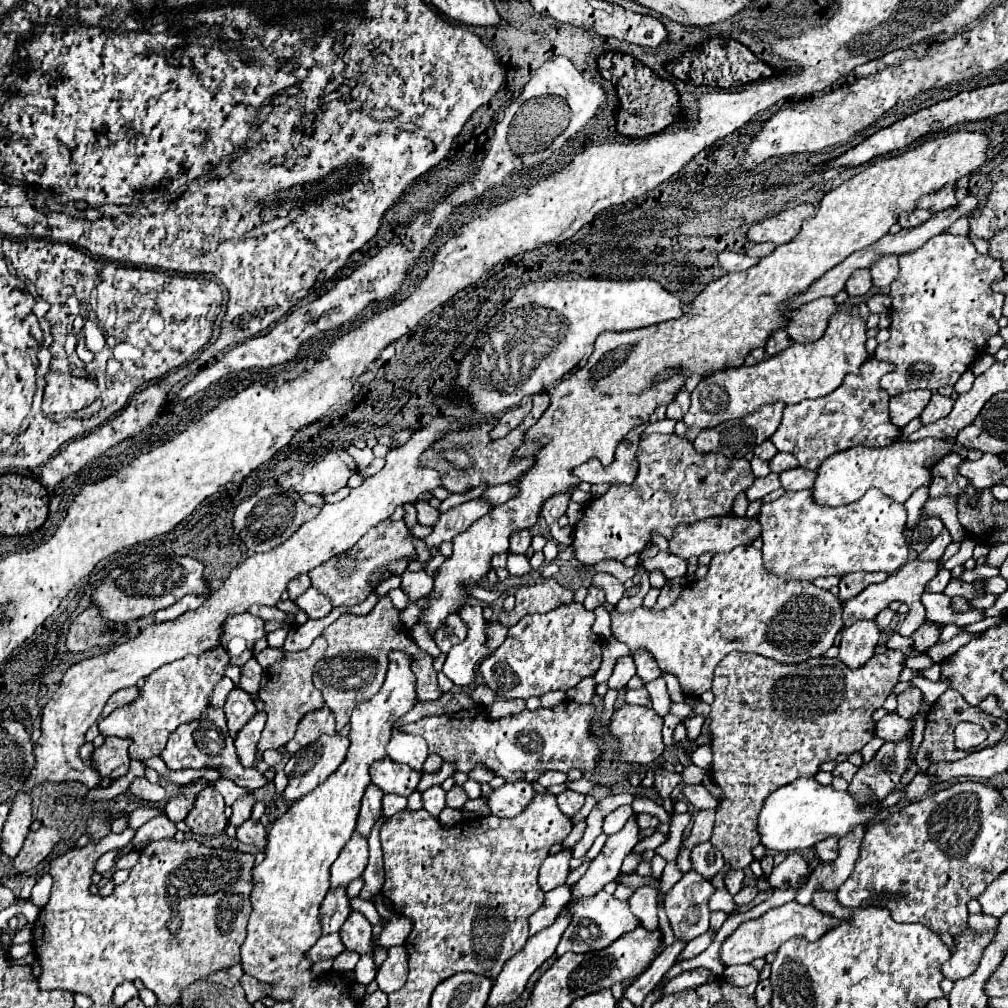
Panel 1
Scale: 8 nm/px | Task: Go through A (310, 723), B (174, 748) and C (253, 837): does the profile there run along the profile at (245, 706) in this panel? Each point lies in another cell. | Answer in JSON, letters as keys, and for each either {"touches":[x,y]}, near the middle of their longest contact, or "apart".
{"A":"apart","B":{"touches":[226,724]},"C":"apart"}

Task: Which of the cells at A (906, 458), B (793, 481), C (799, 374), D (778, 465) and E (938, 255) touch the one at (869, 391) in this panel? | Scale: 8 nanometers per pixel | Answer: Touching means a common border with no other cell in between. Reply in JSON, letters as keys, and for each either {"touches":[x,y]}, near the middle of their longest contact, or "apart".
{"A":{"touches":[856,446]},"B":{"touches":[807,468]},"C":{"touches":[832,390]},"D":{"touches":[791,454]},"E":{"touches":[884,374]}}

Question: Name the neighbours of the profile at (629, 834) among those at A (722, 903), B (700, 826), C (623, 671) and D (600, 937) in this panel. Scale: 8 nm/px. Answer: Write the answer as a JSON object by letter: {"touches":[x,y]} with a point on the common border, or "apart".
{"A":"apart","B":"apart","C":"apart","D":{"touches":[587,896]}}

